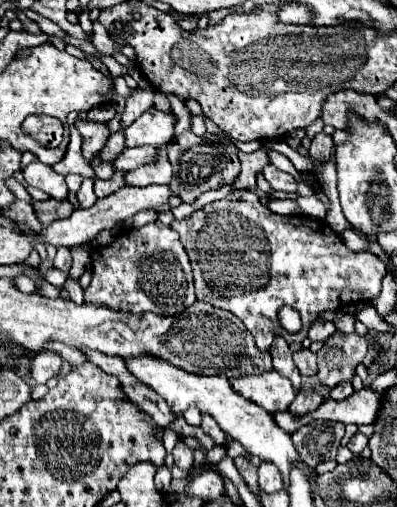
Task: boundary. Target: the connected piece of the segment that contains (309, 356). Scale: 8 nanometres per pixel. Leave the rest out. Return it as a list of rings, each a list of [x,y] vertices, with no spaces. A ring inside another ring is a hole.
[[[300,350],[294,354],[294,364],[298,366],[302,376],[314,376],[318,372],[316,366],[316,354],[312,354],[310,350]]]

